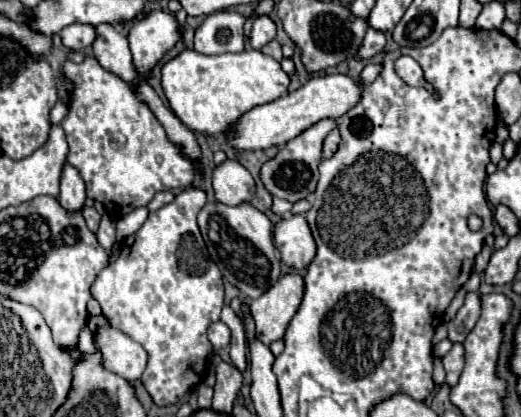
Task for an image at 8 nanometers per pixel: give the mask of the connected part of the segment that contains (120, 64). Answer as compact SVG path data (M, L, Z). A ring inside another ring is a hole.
M112 24L96 26L96 40L92 44L92 54L106 70L116 72L122 80L130 82L136 76L128 40L126 36L118 34Z

